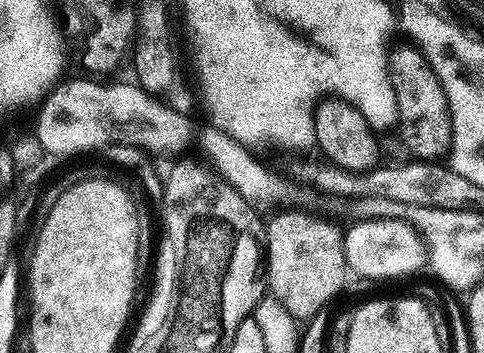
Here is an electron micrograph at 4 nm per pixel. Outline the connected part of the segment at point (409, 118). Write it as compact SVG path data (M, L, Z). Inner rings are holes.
M415 47L391 50L388 59L388 75L396 92L394 117L400 120L400 137L413 158L436 161L452 148L451 111L446 91L428 66L428 60Z

